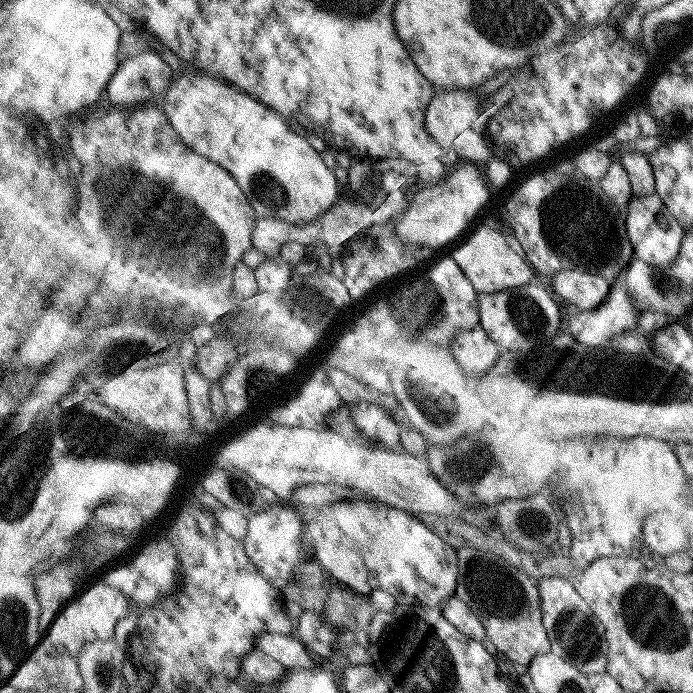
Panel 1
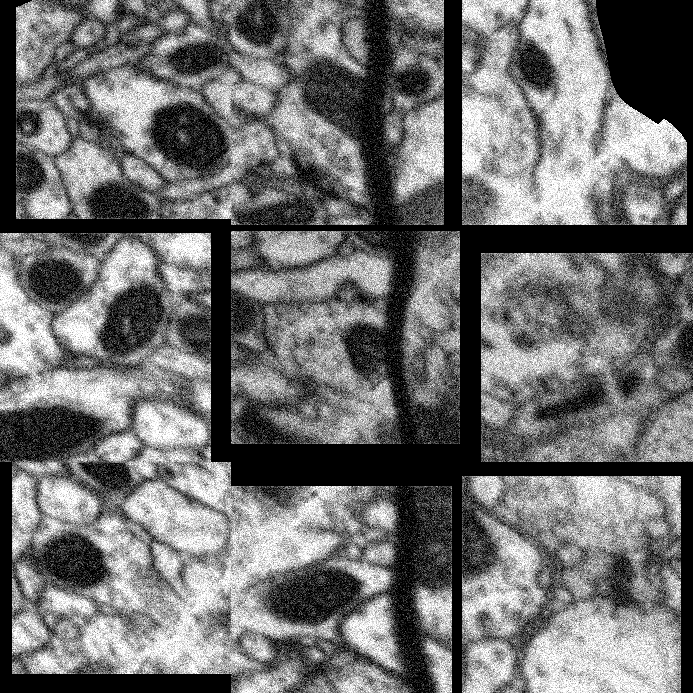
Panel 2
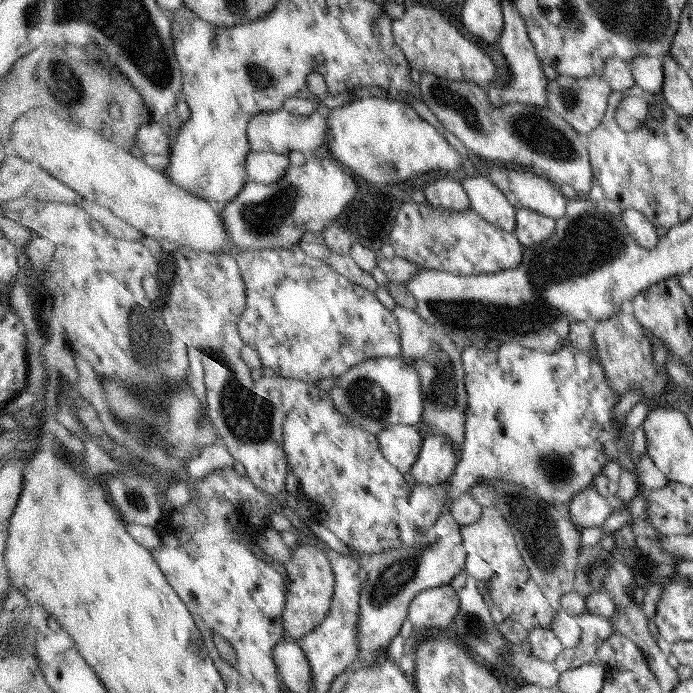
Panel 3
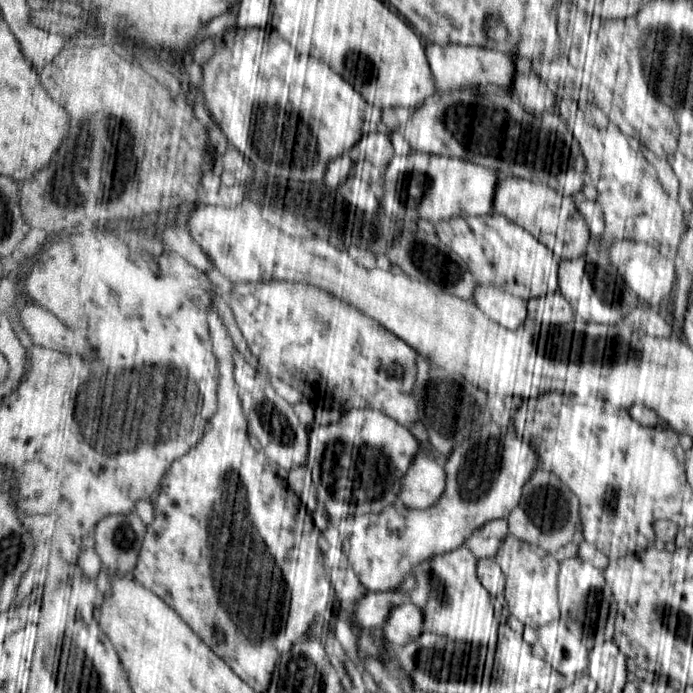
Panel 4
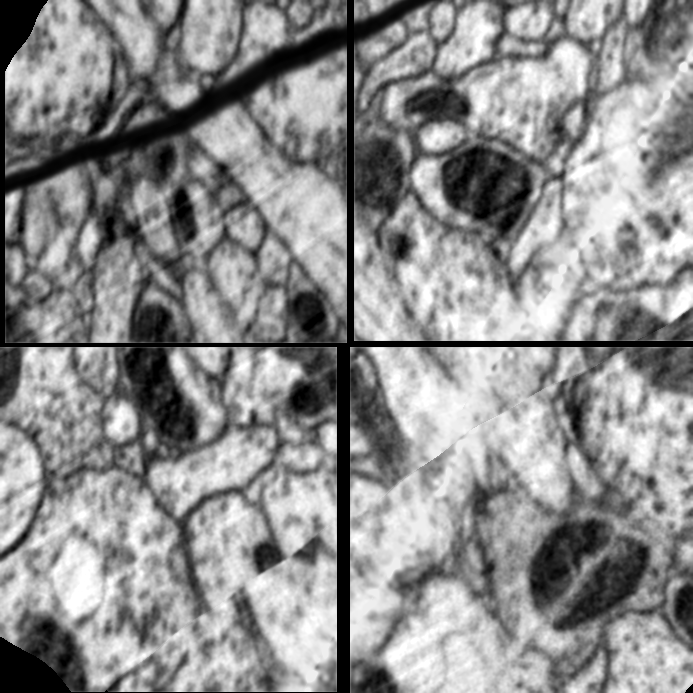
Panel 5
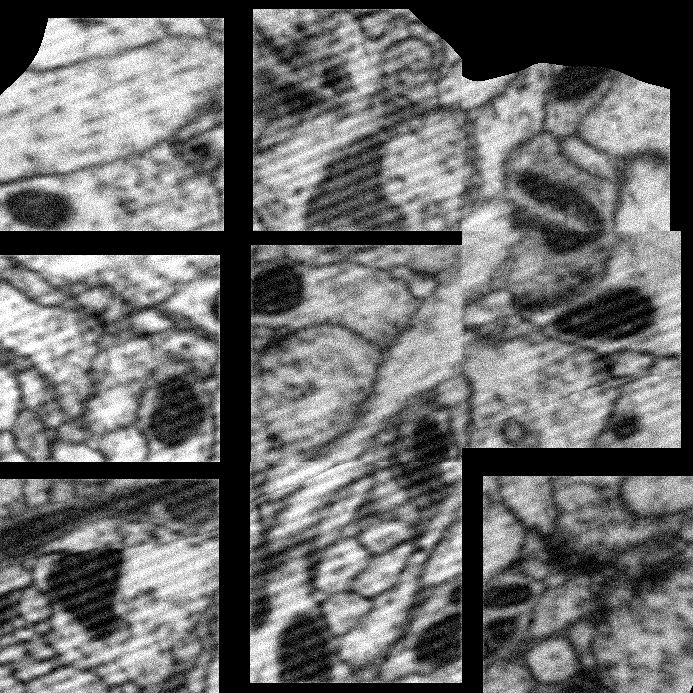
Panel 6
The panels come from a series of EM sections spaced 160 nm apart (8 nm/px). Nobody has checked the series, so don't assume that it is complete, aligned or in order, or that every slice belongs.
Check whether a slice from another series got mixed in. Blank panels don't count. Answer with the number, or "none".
none

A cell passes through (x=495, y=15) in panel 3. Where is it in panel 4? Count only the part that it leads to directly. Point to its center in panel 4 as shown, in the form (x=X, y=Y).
(x=538, y=97)

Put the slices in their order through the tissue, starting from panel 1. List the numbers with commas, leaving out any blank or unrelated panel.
1, 2, 4, 5, 6, 3

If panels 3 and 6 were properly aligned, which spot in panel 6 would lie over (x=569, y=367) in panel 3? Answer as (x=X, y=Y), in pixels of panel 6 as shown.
(x=171, y=627)

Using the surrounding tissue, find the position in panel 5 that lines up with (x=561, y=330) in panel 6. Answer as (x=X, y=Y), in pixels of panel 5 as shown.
(x=452, y=547)

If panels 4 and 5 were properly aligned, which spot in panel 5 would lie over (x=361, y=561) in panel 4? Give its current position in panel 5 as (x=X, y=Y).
(x=543, y=111)

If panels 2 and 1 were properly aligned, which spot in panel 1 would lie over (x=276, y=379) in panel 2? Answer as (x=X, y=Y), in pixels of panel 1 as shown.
(x=353, y=366)

